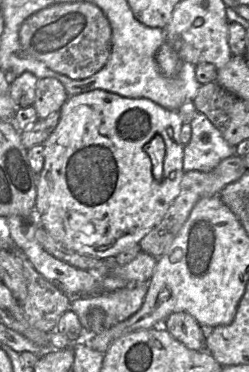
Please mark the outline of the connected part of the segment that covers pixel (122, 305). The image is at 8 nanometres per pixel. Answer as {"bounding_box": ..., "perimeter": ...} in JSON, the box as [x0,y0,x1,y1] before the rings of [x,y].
{"bounding_box":[70,280,150,333],"perimeter":[[[150,280],[136,284],[127,282],[126,287],[114,291],[99,292],[95,295],[76,296],[70,300],[70,309],[77,314],[81,326],[86,332],[90,333],[91,330],[88,324],[87,314],[91,309],[101,308],[106,312],[107,316],[114,317],[117,323],[123,322],[140,310],[149,287]]]}

